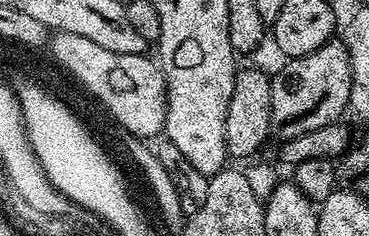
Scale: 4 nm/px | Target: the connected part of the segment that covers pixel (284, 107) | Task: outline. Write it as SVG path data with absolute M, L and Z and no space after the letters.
M333 38L327 40L318 50L314 50L305 56L291 57L280 68L277 76L271 77L270 86L270 122L272 123L271 135L277 136L277 141L283 142L310 134L310 130L318 130L327 124L335 124L341 119L340 115L349 111L350 86L352 85L352 67L350 66L350 54L343 39Z

